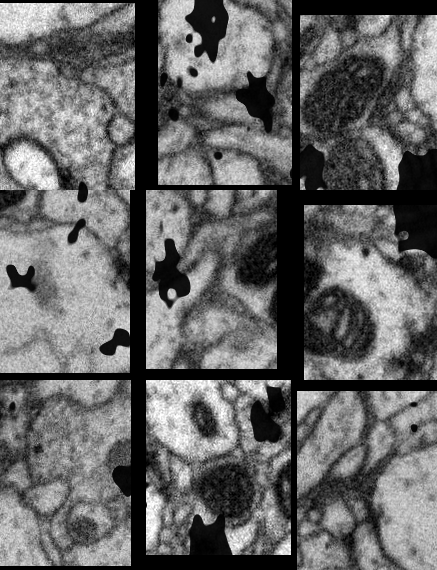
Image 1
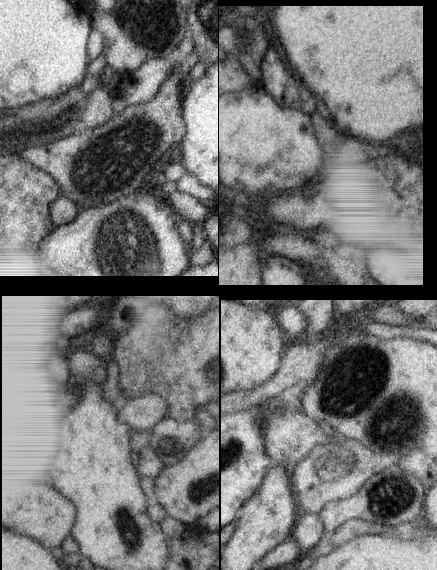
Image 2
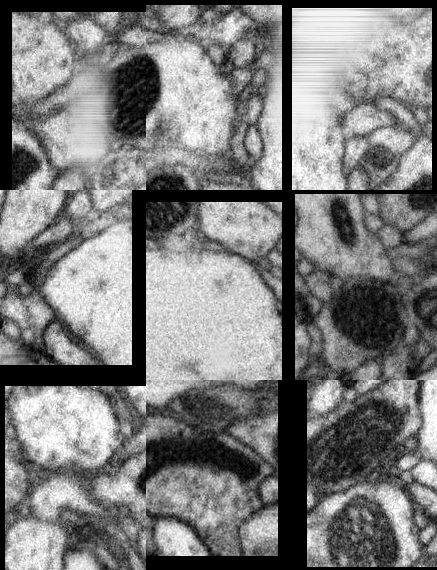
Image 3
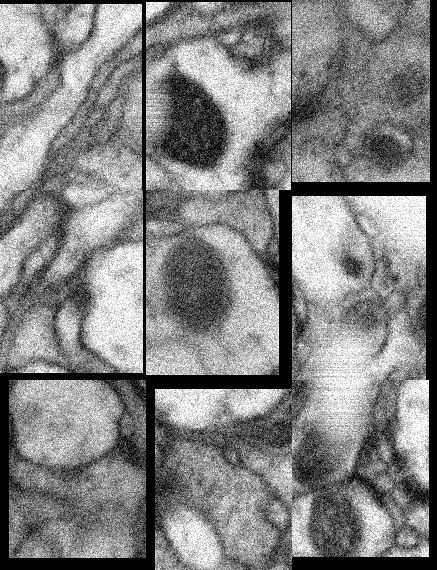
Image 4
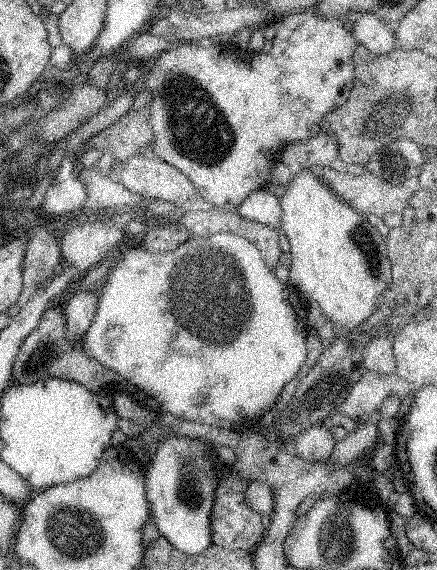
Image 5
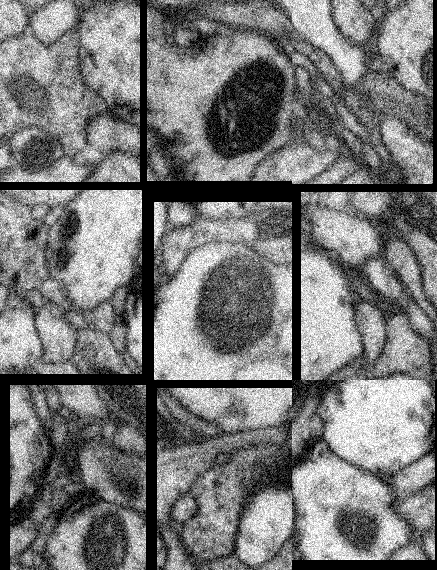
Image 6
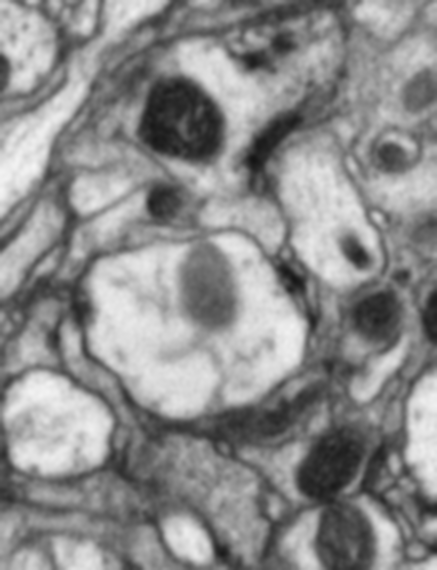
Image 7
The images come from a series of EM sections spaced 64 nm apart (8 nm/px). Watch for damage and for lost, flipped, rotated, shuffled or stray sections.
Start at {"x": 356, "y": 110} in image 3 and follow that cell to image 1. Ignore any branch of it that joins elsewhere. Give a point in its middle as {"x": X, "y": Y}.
{"x": 44, "y": 499}

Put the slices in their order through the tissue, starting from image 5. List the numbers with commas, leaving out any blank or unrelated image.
5, 6, 4, 7, 1, 2, 3

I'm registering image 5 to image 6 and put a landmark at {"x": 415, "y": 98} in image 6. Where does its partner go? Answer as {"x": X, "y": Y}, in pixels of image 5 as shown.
{"x": 16, "y": 104}

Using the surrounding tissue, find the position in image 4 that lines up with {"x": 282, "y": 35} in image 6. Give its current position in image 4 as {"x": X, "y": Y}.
{"x": 153, "y": 47}

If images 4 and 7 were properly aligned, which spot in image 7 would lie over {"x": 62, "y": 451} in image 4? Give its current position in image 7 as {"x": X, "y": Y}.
{"x": 54, "y": 463}

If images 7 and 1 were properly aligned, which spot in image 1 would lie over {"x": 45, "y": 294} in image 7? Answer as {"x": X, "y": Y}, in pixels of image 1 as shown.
{"x": 342, "y": 495}

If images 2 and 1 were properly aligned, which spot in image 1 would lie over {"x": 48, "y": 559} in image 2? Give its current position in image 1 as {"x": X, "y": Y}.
{"x": 103, "y": 255}

